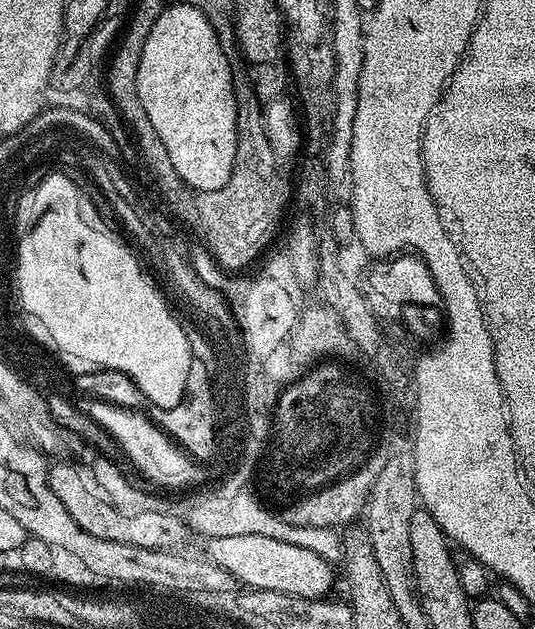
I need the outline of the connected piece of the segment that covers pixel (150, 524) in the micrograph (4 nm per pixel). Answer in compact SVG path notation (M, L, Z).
M64 464L50 469L53 471L51 492L63 500L63 508L71 512L75 524L79 524L83 532L99 536L99 540L119 540L123 544L135 544L148 550L168 550L184 547L181 545L184 544L185 537L190 537L190 529L176 513L141 512L139 516L123 516L104 497L93 498L93 494L89 494L89 486L85 486L85 477L78 476L77 471L70 470Z

